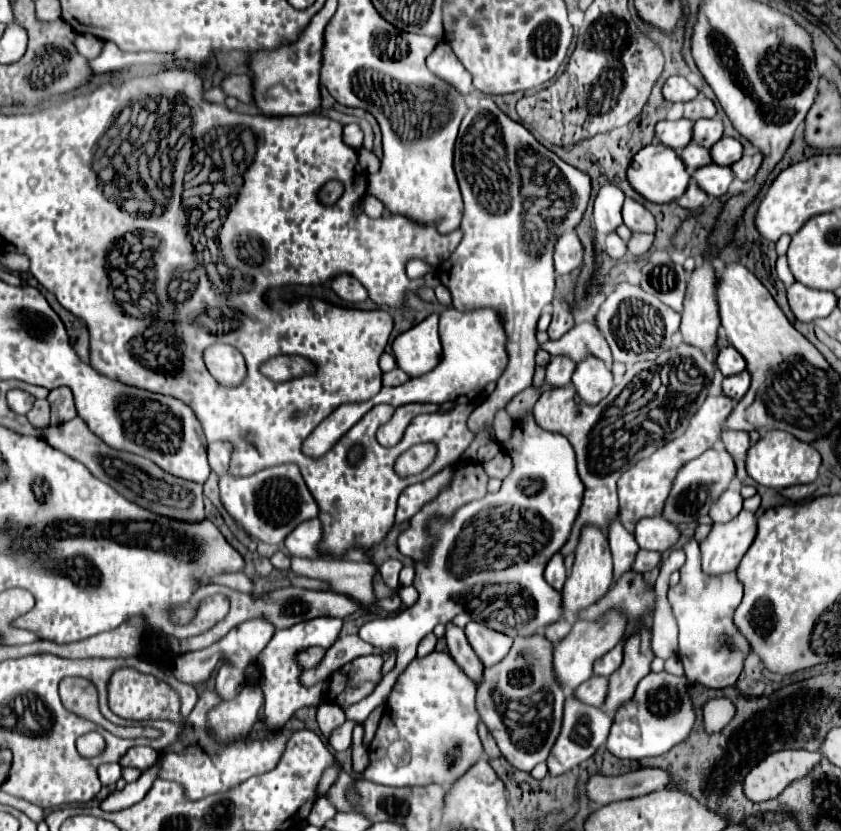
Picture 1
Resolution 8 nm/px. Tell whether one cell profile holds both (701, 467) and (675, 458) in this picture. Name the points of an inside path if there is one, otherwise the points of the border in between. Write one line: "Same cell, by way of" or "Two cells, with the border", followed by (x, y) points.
Two cells, with the border (662, 516), (665, 503), (671, 494), (671, 489), (678, 472), (689, 461), (700, 457), (705, 451), (717, 446)

